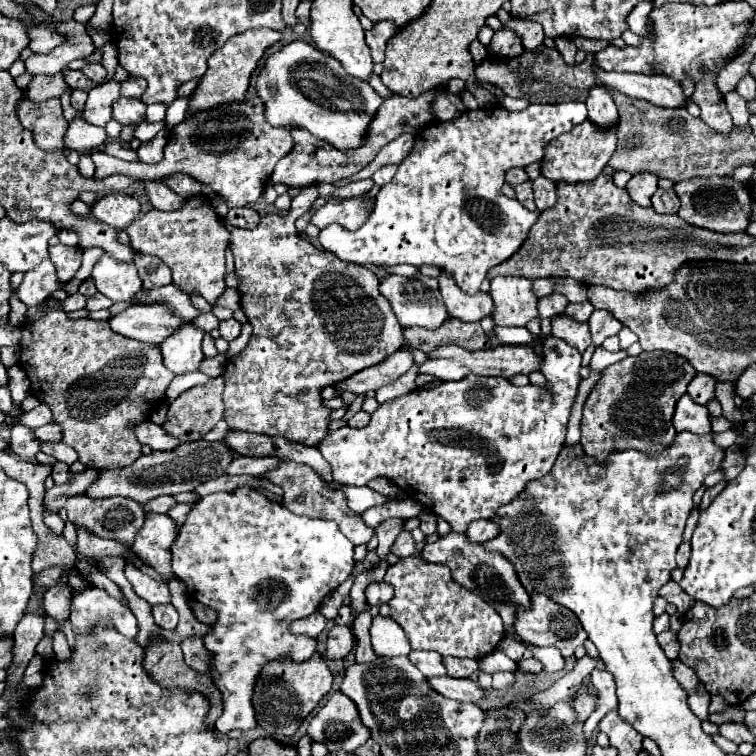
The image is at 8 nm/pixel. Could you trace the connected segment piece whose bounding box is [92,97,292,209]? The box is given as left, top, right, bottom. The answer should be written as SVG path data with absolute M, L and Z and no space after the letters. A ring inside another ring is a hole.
M258 97L222 103L206 111L196 111L182 123L174 125L170 129L168 143L164 147L164 159L156 165L138 165L138 161L128 163L110 157L102 151L94 151L92 153L92 161L96 165L94 177L104 179L114 173L120 173L134 179L164 179L174 173L184 173L212 187L218 195L226 199L230 209L248 207L260 199L270 181L274 165L292 149L290 129L292 127L288 125L284 129L268 125L268 121L264 121L264 103L260 103Z

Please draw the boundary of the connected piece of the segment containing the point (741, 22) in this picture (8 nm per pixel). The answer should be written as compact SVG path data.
M726 1L714 7L708 5L688 5L688 3L672 3L652 9L650 19L656 27L656 39L642 39L638 47L614 47L594 55L594 65L604 71L636 71L650 73L652 67L658 67L664 75L682 81L684 77L692 77L698 81L704 73L718 75L726 67L726 57L736 49L736 45L744 39L754 17L754 9L746 1Z

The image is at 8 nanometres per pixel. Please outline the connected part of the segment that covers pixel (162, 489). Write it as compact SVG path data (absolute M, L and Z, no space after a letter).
M208 441L182 443L170 453L152 451L150 455L142 455L132 465L122 467L122 469L104 469L96 477L96 481L84 491L84 495L92 499L106 499L106 497L122 495L144 505L144 501L150 501L158 495L176 495L182 491L194 491L196 485L222 477L230 463L232 463L232 453L226 447L226 443L208 443Z

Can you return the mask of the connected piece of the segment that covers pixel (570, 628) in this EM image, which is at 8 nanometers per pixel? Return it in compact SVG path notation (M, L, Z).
M534 591L530 595L530 601L532 601L532 609L524 609L524 613L520 613L520 617L516 617L516 637L522 643L528 643L528 645L556 647L556 649L560 649L562 657L572 657L574 649L584 645L584 641L588 639L580 621L578 621L578 617L570 609L564 609L562 605L556 605L544 593Z

